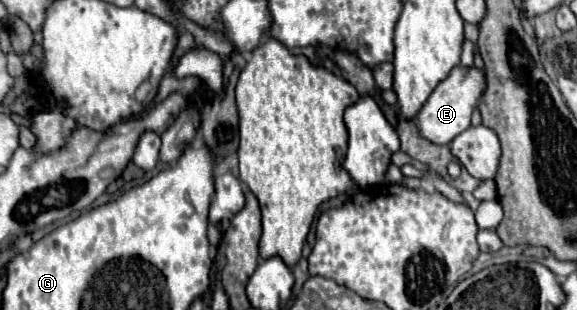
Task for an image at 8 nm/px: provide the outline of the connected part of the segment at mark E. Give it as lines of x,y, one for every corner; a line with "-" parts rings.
460,65
454,67
448,73
448,77
438,83
438,87
426,99
426,103
420,107
420,111
414,119
420,129
420,135
436,145
444,145
444,143
450,143
462,131
466,131
470,127
470,115
486,87
484,81
486,81
484,71
478,71
476,67
472,67
472,69
464,69

